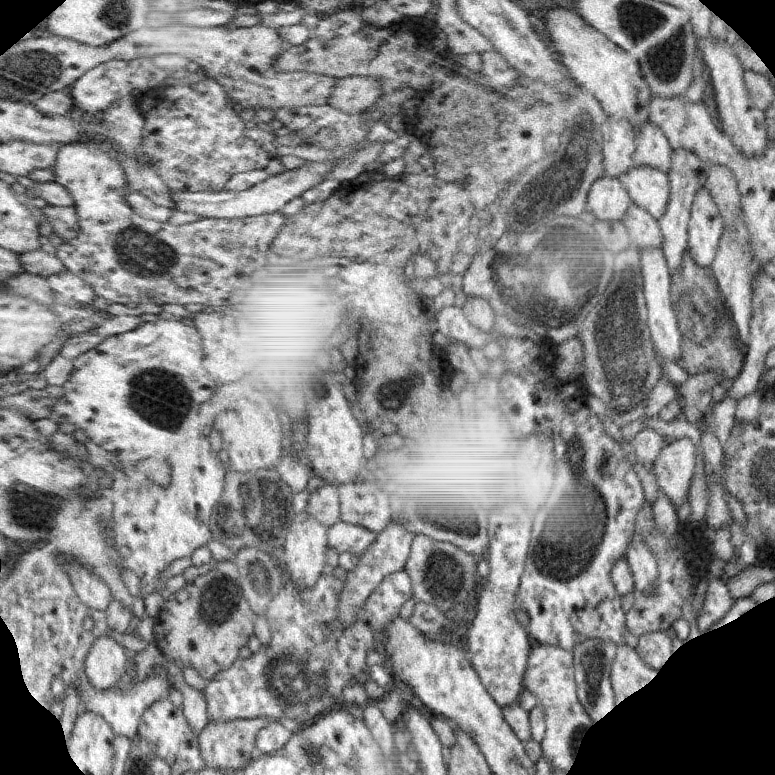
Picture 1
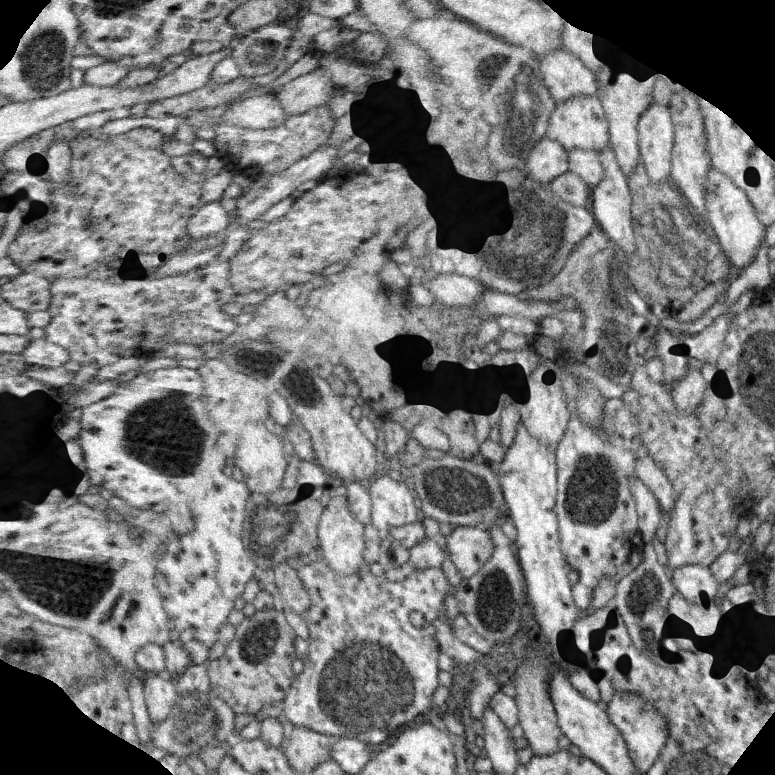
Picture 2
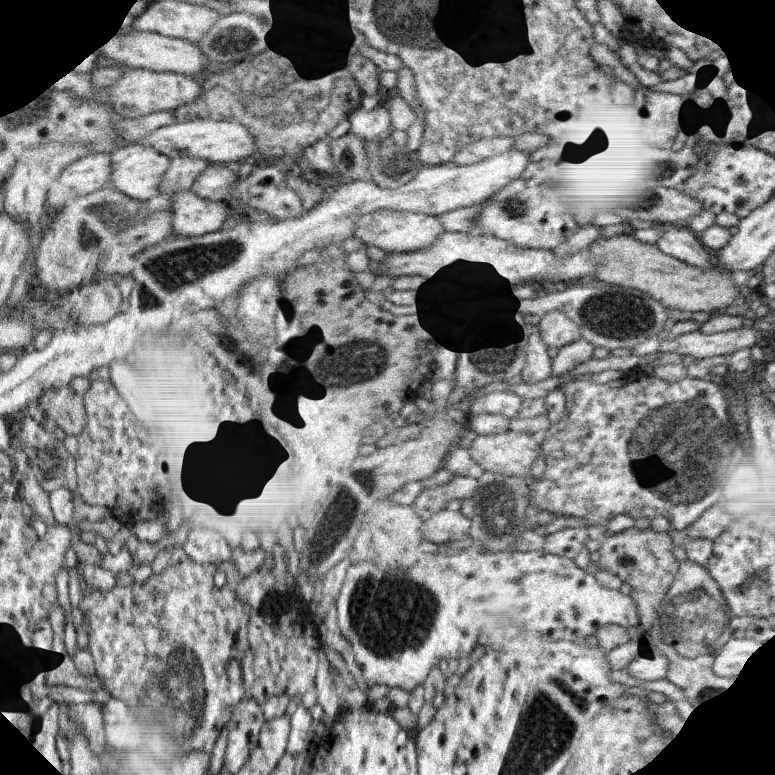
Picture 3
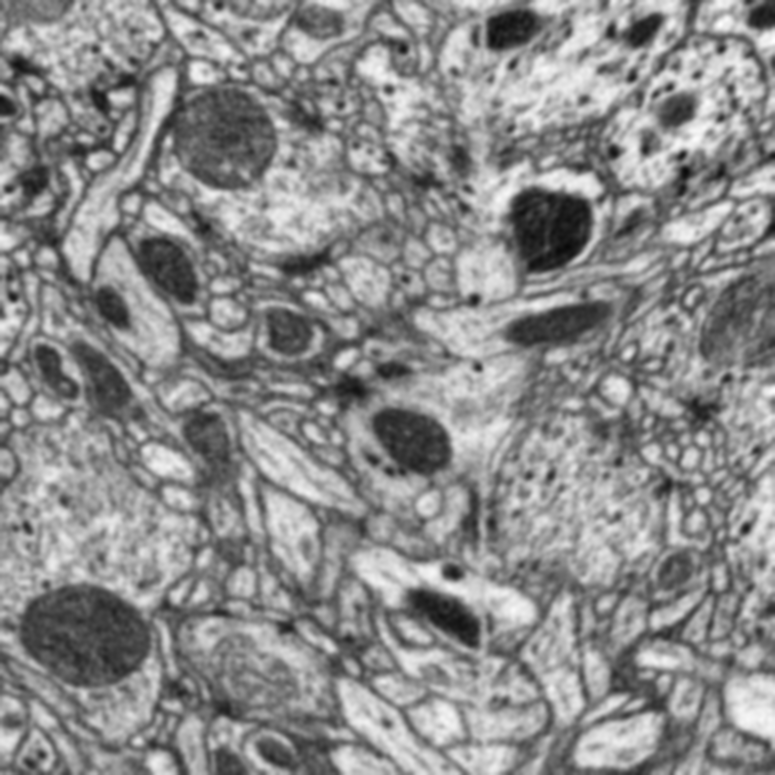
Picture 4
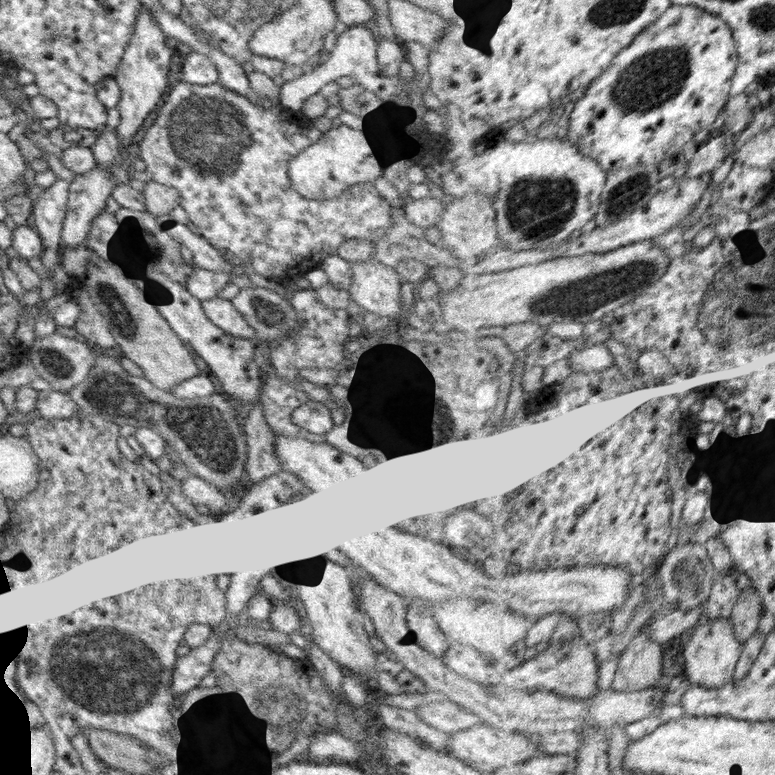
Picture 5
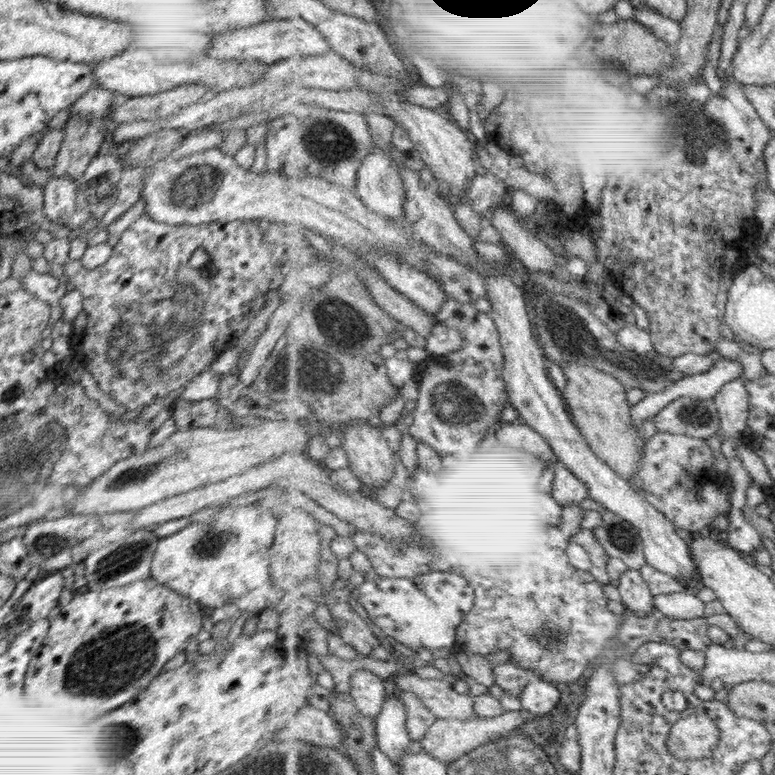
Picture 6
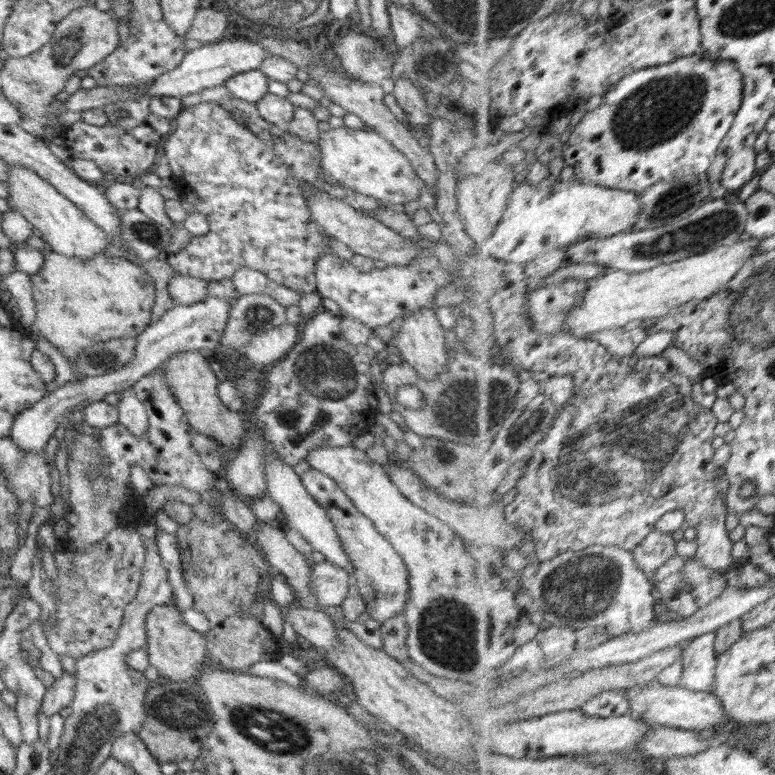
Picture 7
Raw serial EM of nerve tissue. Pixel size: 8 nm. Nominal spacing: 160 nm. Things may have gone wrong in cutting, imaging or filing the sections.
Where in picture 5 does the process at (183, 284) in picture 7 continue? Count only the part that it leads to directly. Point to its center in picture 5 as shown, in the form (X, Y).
(204, 285)

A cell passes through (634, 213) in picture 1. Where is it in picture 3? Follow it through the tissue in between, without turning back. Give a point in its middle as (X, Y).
(181, 172)

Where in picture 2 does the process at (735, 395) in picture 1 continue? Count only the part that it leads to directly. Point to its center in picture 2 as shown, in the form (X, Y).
(739, 232)

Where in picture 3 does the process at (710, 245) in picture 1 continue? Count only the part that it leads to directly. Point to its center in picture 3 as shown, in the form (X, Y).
(138, 93)

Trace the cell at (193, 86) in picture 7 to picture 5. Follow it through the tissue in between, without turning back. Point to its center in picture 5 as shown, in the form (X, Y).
(295, 37)

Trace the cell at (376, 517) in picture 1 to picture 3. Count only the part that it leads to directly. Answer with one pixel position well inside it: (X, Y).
(506, 403)

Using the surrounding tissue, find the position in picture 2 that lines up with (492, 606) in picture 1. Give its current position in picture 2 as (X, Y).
(537, 578)

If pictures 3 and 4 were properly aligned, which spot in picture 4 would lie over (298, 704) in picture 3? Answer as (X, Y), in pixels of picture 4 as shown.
(673, 225)

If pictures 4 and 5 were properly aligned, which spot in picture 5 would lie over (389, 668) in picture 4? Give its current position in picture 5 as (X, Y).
(411, 692)

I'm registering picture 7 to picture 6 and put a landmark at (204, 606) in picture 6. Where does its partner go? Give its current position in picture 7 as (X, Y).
(570, 168)

